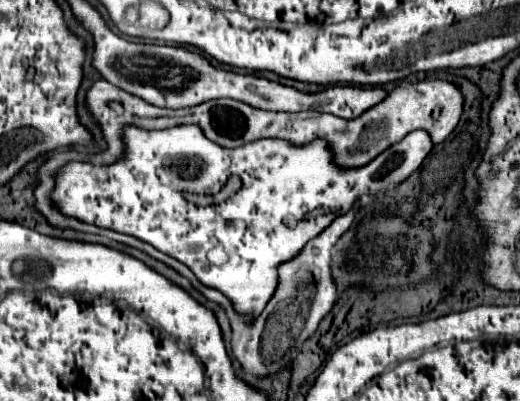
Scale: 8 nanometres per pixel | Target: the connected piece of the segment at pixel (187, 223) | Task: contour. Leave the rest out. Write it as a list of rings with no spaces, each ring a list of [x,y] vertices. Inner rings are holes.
[[[180,124],[174,128],[166,128],[166,130],[144,130],[138,126],[124,126],[124,134],[122,134],[122,142],[124,142],[124,154],[120,160],[116,160],[116,164],[90,164],[90,162],[66,162],[56,174],[54,174],[54,190],[50,194],[52,204],[56,206],[58,212],[76,218],[80,222],[86,224],[94,224],[98,228],[108,228],[120,234],[128,234],[134,236],[146,244],[152,244],[156,250],[160,250],[162,254],[168,254],[172,258],[176,258],[178,262],[186,264],[194,276],[210,288],[220,290],[228,300],[232,300],[232,306],[238,314],[242,316],[250,316],[256,318],[262,310],[264,304],[268,304],[268,300],[272,298],[272,294],[276,292],[278,286],[278,266],[284,262],[290,262],[290,258],[296,258],[296,254],[300,254],[300,250],[312,240],[316,238],[316,234],[320,234],[324,228],[328,228],[332,224],[332,220],[336,220],[338,216],[346,214],[356,202],[360,202],[362,196],[376,196],[380,190],[386,190],[392,184],[400,184],[404,182],[422,162],[424,158],[430,154],[432,150],[432,142],[430,136],[424,130],[416,130],[410,132],[404,140],[400,140],[398,144],[390,146],[388,150],[384,150],[382,154],[378,154],[372,162],[368,162],[368,166],[360,166],[360,168],[342,168],[334,162],[334,152],[330,148],[330,144],[326,140],[312,140],[304,146],[296,146],[288,140],[278,140],[278,138],[262,138],[256,142],[248,142],[244,146],[238,148],[222,148],[216,146],[212,140],[208,140],[204,136],[204,132],[200,130],[200,126],[192,126],[192,124]]]

